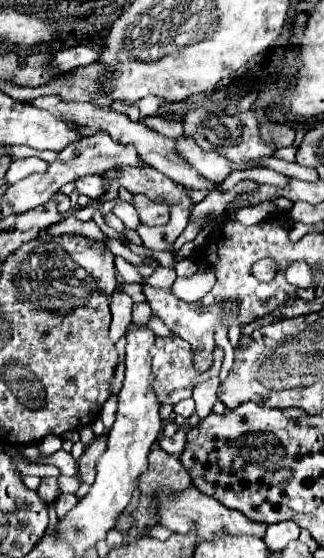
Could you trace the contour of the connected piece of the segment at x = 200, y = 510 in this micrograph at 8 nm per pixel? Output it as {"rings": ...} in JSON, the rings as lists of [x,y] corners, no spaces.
{"rings":[[[196,487],[186,489],[182,493],[174,493],[174,495],[168,495],[164,489],[160,489],[158,499],[160,499],[160,513],[158,515],[162,519],[162,525],[172,529],[172,531],[188,533],[190,529],[196,529],[198,537],[204,539],[204,541],[210,541],[220,531],[226,531],[230,535],[254,535],[254,537],[260,537],[260,539],[264,539],[264,535],[266,535],[266,527],[268,527],[266,523],[252,521],[244,513],[238,513],[236,509],[224,507],[214,497],[204,495]]]}

